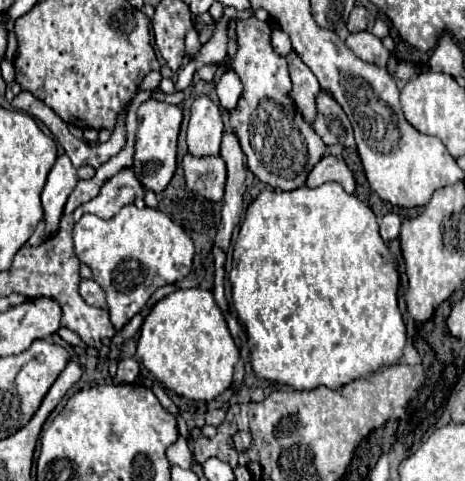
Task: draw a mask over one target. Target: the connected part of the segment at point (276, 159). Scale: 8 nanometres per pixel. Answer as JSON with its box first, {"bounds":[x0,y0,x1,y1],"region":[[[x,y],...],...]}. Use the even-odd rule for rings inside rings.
{"bounds":[231,16,327,190],"region":[[[255,16],[237,20],[237,44],[239,50],[231,68],[243,82],[243,94],[235,110],[231,110],[231,124],[247,156],[247,168],[275,190],[297,190],[305,186],[307,174],[325,156],[327,146],[313,132],[307,120],[295,110],[291,98],[291,78],[287,60],[271,48],[271,26],[259,22]]]}

